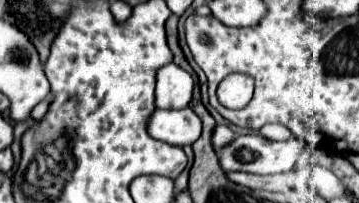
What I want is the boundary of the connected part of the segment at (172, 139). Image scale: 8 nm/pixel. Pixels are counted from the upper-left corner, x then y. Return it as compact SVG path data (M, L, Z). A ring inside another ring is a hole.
M191 107L181 111L157 109L153 113L153 119L149 119L149 135L169 145L193 145L201 137L201 131L203 123L195 115L195 111L191 111Z

